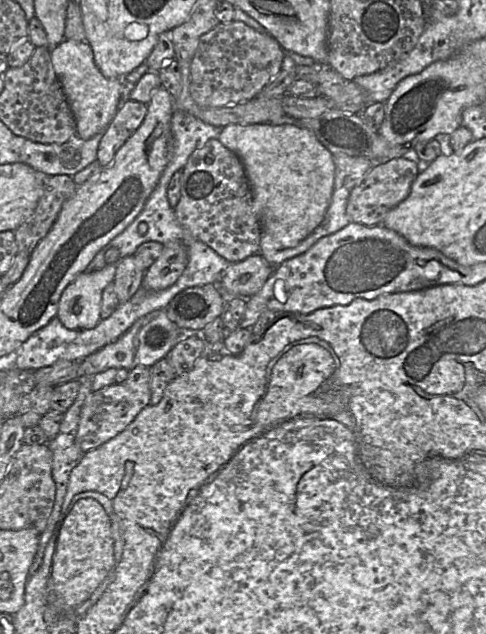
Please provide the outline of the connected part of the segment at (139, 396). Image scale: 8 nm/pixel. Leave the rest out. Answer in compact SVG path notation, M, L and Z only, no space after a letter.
M136 366L129 370L128 378L100 390L92 391L80 413L76 444L82 452L96 449L123 432L150 404L150 367Z

